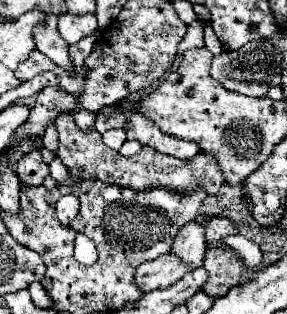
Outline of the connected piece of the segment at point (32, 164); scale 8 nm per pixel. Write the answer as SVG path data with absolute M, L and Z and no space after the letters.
M32 150L32 154L24 154L24 158L16 162L16 176L26 186L40 186L48 174L48 164L42 160L38 150Z

